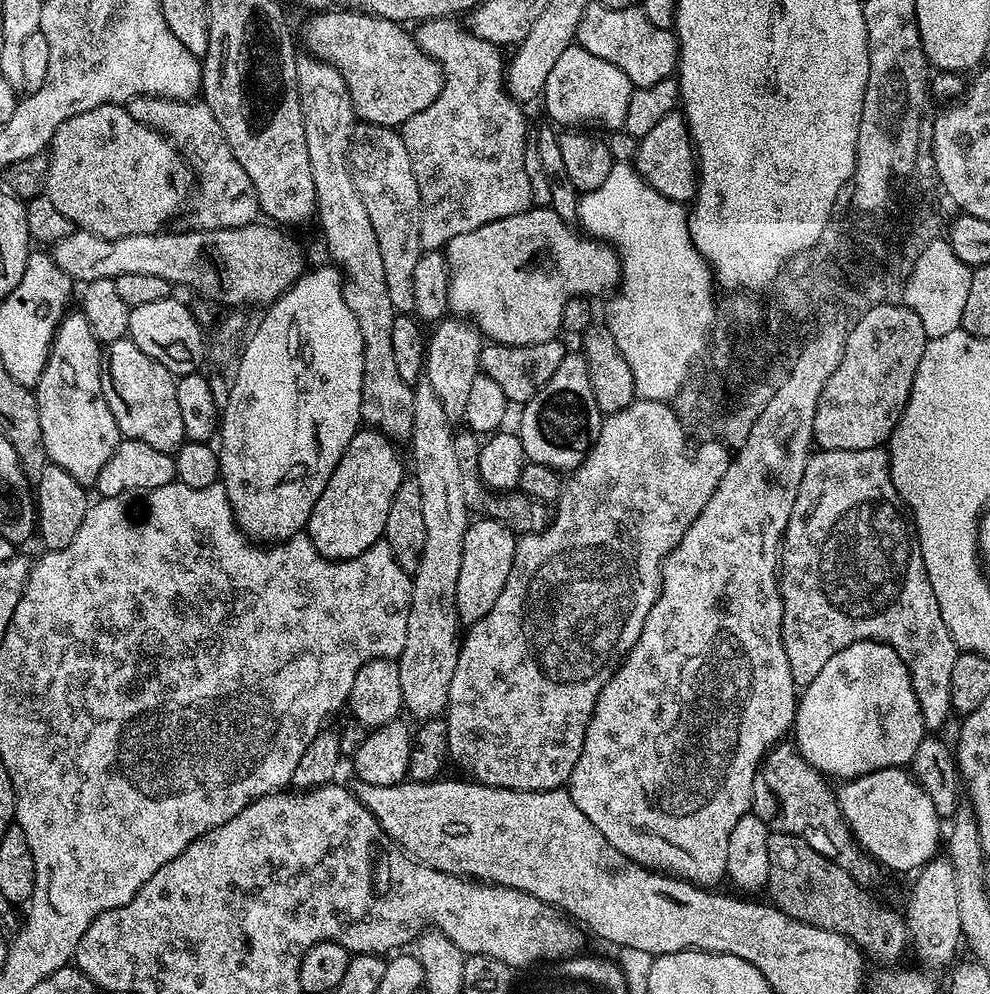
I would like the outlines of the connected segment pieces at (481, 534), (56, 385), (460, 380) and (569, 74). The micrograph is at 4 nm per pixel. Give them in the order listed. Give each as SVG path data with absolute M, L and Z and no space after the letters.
M476 518L469 523L466 534L462 538L462 560L458 566L458 590L456 605L461 625L471 626L478 623L494 602L498 602L498 594L502 594L502 586L506 586L506 578L510 578L510 566L514 566L514 550L518 536L502 522Z
M79 310L72 311L69 311L56 327L46 366L34 391L38 402L38 422L42 422L42 442L46 442L49 461L62 466L62 470L66 470L66 474L70 474L70 478L80 484L92 486L98 478L98 470L102 470L110 454L114 454L122 437L118 422L114 422L114 414L110 414L110 406L106 406L106 398L102 394L102 346L94 338L94 330L90 330L90 322L86 322L84 313Z
M445 318L433 328L436 329L427 337L424 350L424 374L430 386L434 386L434 394L438 394L449 421L460 422L466 414L470 386L480 372L482 336L471 323L456 318Z
M573 46L562 50L558 62L554 62L550 78L546 78L542 101L553 125L620 130L623 129L626 106L630 106L633 91L634 85L626 78L626 74L622 74L622 70L618 70L618 66L590 54L590 50Z

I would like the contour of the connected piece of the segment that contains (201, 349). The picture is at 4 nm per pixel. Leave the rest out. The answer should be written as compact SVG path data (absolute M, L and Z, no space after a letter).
M175 295L161 298L158 302L146 302L143 306L130 308L130 326L127 339L154 358L154 362L162 362L166 370L179 378L191 372L201 371L204 356L206 360L206 332L200 329L196 316Z

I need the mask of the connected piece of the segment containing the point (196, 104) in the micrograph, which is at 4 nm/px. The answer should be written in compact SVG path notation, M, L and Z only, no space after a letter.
M136 96L127 101L126 107L132 118L163 132L187 160L198 189L190 200L193 229L209 232L257 223L261 211L254 182L250 182L250 174L246 174L238 158L234 158L234 150L230 150L230 142L226 142L226 134L222 126L218 126L214 110L210 110L203 99L167 100L161 96Z

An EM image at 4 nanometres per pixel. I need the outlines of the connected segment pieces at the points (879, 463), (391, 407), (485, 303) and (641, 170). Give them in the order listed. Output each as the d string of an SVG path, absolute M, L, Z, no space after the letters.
M883 447L870 450L830 450L826 448L813 451L806 462L806 470L802 474L802 482L798 486L796 501L790 510L790 522L786 526L784 538L780 542L778 571L782 606L784 607L782 610L782 646L786 650L786 658L790 662L790 670L796 685L803 686L814 682L814 678L818 678L822 666L826 666L826 662L830 662L830 658L834 658L834 654L838 654L838 650L859 640L877 640L898 650L898 658L902 658L902 662L906 662L918 698L918 706L922 710L925 729L940 730L936 728L942 727L947 722L948 716L953 715L950 674L954 670L958 649L954 638L950 638L950 630L946 630L946 622L942 622L942 610L938 610L938 598L934 598L934 586L930 586L930 578L926 574L926 562L922 558L922 550L916 537L916 525L904 499L894 488L894 482L888 473L888 454Z
M311 54L296 57L298 98L302 106L302 122L306 130L306 154L310 154L310 174L316 187L315 215L320 216L324 231L324 244L332 255L331 263L342 273L346 306L358 318L362 333L362 406L361 421L369 429L381 432L393 442L407 441L412 435L414 422L413 385L402 382L394 363L392 331L396 307L390 302L386 286L386 270L382 267L382 250L378 250L378 237L370 226L370 214L358 198L348 166L348 150L352 142L352 129L358 117L350 92L342 74L327 60L318 60Z
M533 206L527 212L450 238L446 246L449 309L457 317L467 318L489 341L497 344L530 346L557 339L562 310L566 310L568 299L572 296L597 298L603 292L611 293L620 283L620 257L615 248L573 228L552 207Z
M683 111L666 114L666 118L662 118L654 130L650 130L650 134L639 137L634 167L638 175L667 200L677 200L679 204L687 205L696 199L698 169L694 163L692 139L688 137L688 122L684 119Z

